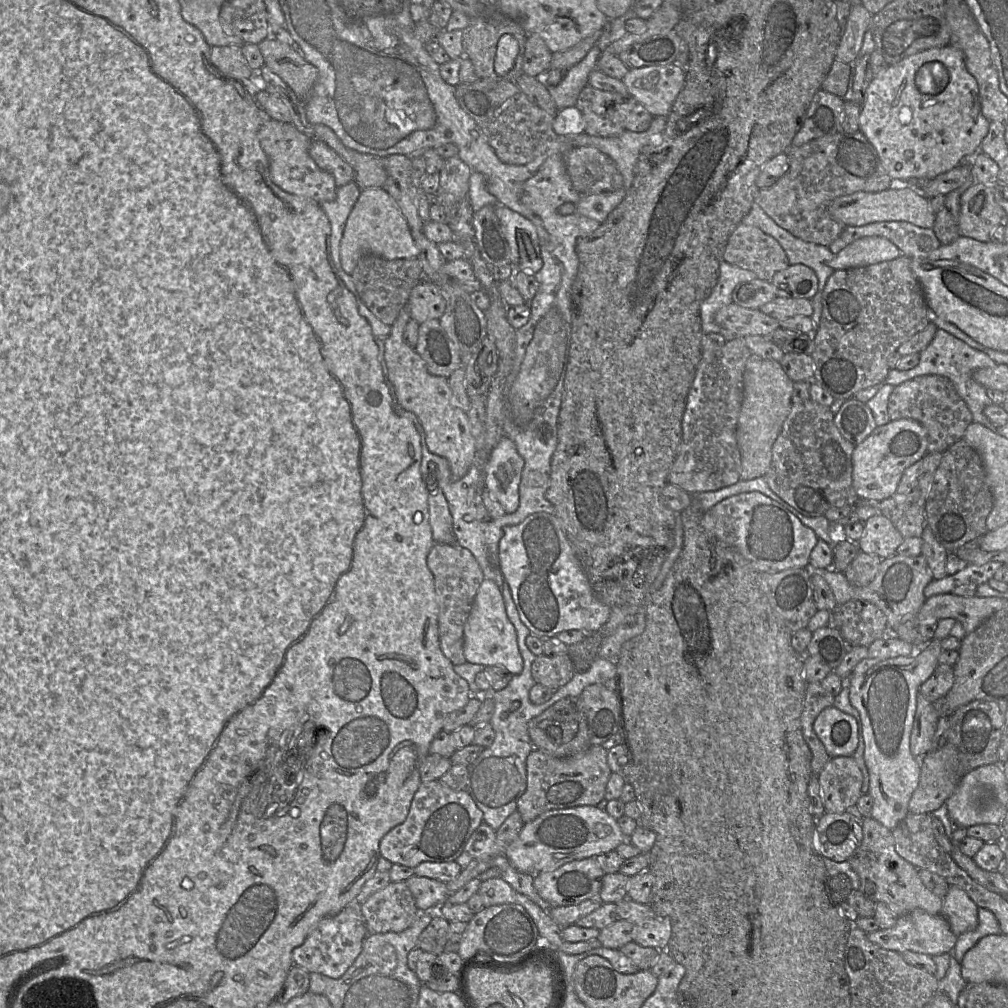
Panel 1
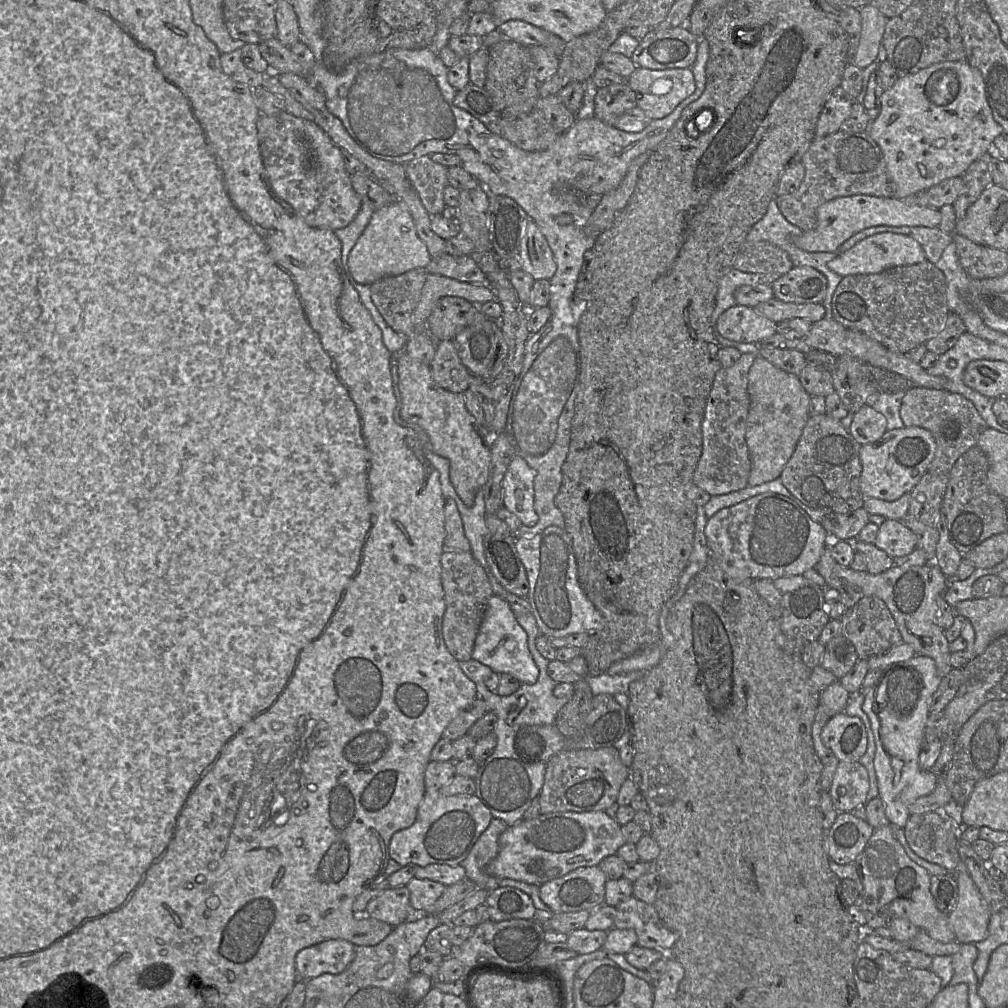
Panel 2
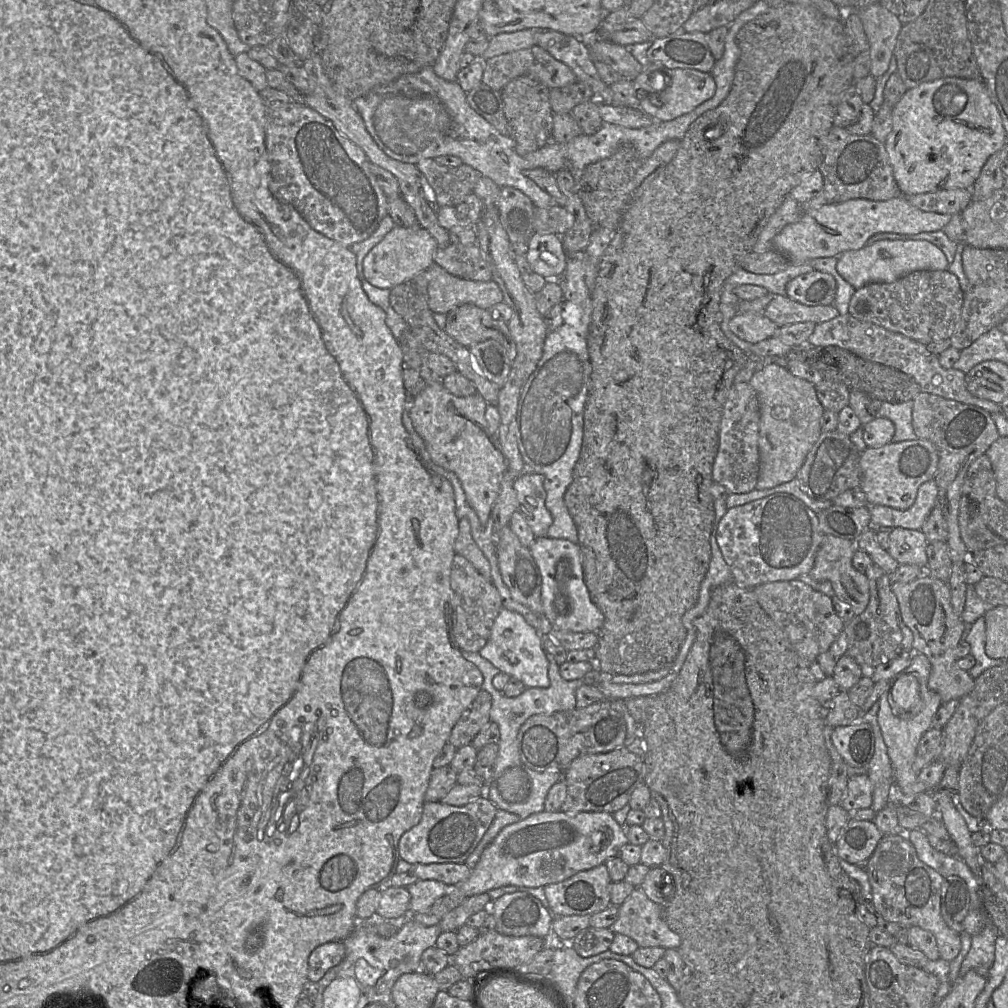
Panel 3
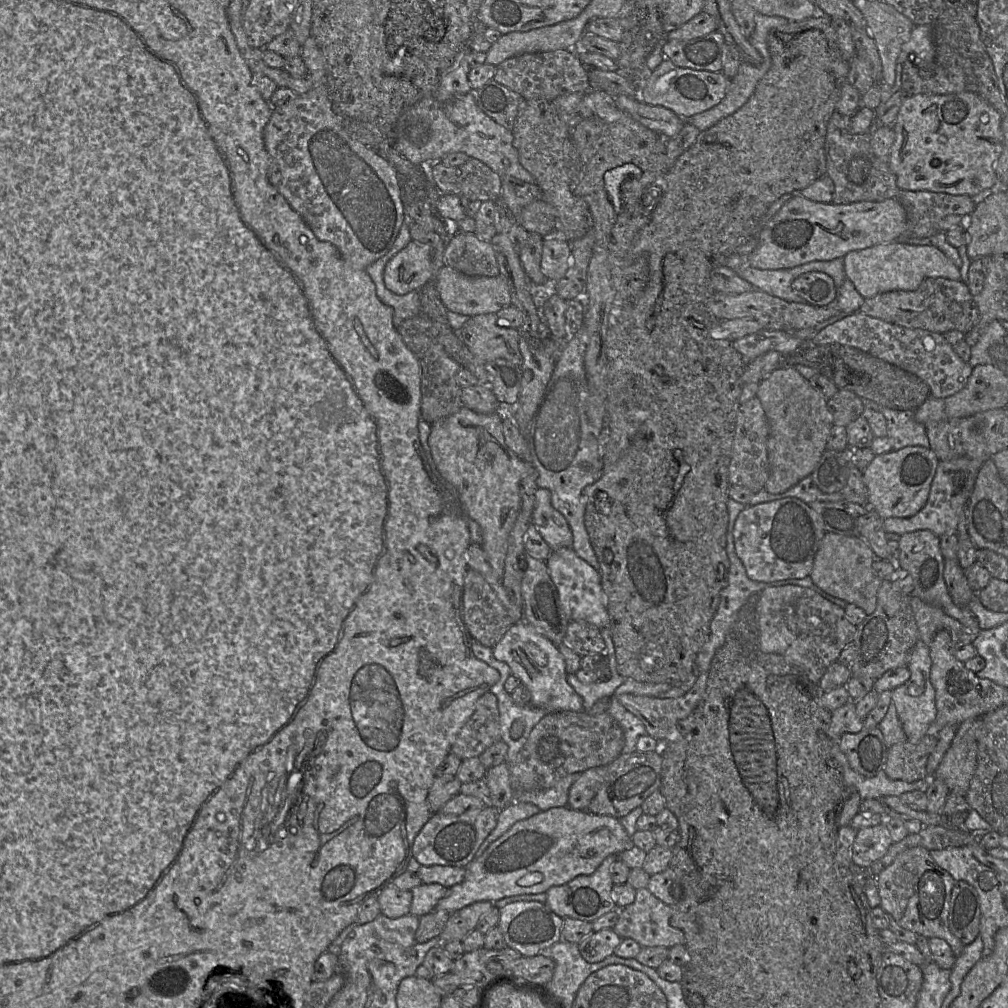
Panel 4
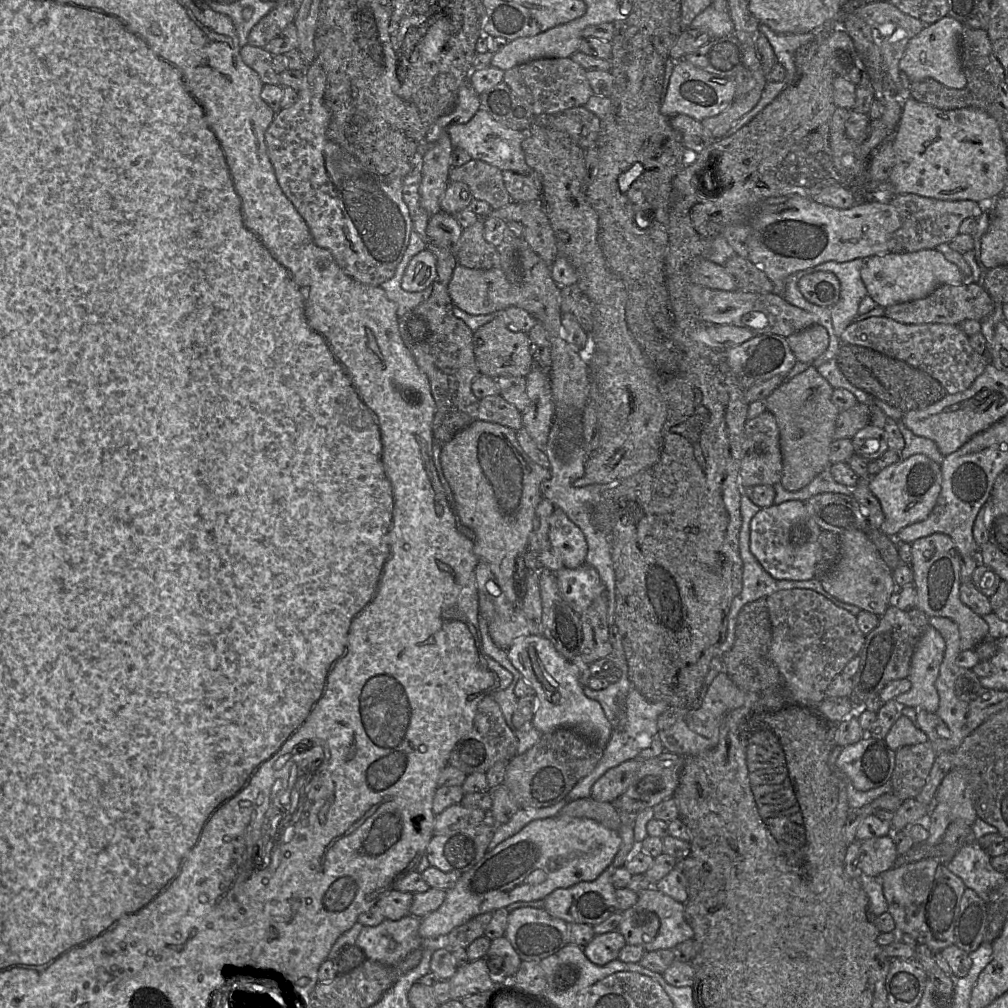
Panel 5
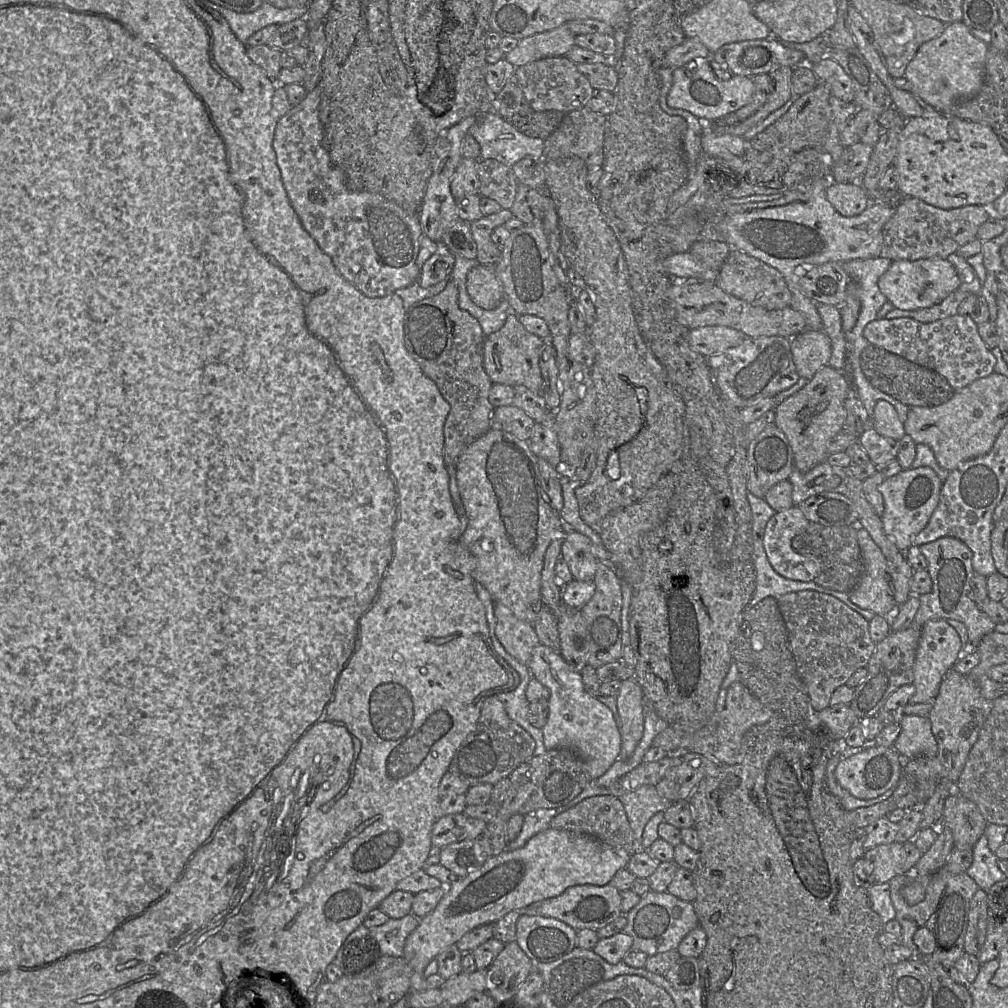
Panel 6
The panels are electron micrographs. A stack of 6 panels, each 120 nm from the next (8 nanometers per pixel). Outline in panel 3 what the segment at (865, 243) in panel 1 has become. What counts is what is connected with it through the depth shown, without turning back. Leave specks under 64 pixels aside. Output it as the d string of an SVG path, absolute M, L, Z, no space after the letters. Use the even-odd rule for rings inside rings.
M878 240L859 250L850 250L837 258L836 269L855 289L870 283L892 283L919 270L948 270L945 254L925 240Z

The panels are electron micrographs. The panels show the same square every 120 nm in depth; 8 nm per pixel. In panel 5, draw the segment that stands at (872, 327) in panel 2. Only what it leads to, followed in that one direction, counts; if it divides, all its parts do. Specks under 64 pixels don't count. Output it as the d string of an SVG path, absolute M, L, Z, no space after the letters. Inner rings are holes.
M965 281L961 284L945 284L936 288L925 298L904 302L885 308L886 316L904 324L941 323L960 325L964 320L982 321L995 308L995 302L978 283Z

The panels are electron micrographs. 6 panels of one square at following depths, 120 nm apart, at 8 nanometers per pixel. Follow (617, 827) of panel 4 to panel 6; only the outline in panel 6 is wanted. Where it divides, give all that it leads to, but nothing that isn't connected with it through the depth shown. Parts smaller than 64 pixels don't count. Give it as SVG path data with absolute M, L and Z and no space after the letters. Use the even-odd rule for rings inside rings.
M551 827L534 835L521 848L505 850L499 855L491 856L478 869L449 886L444 886L445 894L437 906L420 919L416 929L407 937L403 957L414 974L415 982L424 978L424 969L431 960L436 959L446 947L456 944L469 931L492 924L513 910L559 896L569 887L583 884L607 885L619 870L627 868L629 859L630 855L625 850L611 847L592 836Z

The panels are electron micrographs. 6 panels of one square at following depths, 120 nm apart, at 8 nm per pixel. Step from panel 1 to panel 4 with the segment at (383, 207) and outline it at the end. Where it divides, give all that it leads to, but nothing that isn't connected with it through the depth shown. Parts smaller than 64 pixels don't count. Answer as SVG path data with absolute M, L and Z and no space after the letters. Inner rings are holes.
M411 240L385 265L383 281L396 294L419 291L432 280L431 247Z

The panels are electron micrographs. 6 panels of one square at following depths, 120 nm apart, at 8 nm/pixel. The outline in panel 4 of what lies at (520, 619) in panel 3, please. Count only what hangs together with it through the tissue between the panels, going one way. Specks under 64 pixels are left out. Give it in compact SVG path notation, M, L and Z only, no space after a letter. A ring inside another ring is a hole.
M525 620L513 623L501 640L492 648L493 656L505 662L531 693L531 705L548 713L584 711L583 699L567 681L566 664L556 644L542 635Z

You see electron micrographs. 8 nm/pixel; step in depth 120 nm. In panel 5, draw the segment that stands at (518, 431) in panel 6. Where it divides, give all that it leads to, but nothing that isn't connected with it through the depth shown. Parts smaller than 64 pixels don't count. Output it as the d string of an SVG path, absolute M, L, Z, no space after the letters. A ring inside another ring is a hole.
M501 395L487 396L479 400L478 419L506 426L514 431L523 427L522 412Z

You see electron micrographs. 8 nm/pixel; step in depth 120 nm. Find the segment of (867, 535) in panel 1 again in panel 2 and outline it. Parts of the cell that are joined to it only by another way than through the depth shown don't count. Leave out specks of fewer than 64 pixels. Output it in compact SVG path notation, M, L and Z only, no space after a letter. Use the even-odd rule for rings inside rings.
M885 519L879 526L874 545L895 559L917 548L917 536L901 521Z

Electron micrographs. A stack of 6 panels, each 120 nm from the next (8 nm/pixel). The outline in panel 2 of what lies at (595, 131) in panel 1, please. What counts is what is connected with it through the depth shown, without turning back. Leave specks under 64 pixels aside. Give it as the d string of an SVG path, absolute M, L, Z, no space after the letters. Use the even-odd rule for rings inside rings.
M626 82L597 88L594 96L594 117L612 125L626 111L636 107L636 96Z

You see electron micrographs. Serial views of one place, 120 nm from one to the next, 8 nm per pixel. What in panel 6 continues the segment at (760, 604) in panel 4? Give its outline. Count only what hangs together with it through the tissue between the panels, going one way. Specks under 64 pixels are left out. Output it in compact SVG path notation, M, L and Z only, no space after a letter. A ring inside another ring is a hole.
M816 591L792 592L776 599L787 628L797 672L807 688L812 707L821 711L830 706L831 696L837 687L846 684L859 668L866 668L876 646L870 637L869 621L842 601Z

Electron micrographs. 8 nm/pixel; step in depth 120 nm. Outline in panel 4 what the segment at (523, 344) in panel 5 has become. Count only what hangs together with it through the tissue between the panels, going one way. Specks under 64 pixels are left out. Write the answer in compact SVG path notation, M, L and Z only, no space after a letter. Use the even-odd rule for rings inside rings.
M496 314L471 316L455 332L483 364L497 359L510 361L517 366L523 363L519 348L522 331L499 325Z

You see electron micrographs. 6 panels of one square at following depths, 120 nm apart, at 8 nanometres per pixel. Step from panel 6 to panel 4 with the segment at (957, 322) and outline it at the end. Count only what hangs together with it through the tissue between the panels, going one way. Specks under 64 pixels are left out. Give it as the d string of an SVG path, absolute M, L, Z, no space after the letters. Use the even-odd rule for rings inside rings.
M854 312L823 327L811 341L816 345L838 343L853 347L910 372L928 384L932 398L946 398L959 393L974 368L955 353L943 334L905 328L861 312Z

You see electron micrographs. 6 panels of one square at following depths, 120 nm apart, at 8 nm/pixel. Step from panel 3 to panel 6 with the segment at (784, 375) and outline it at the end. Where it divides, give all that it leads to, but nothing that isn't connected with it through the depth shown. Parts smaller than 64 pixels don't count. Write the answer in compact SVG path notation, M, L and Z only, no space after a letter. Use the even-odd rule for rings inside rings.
M825 366L803 388L773 410L775 424L784 432L792 447L795 469L806 473L826 460L828 442L845 424L847 412L844 402L851 393L850 377L840 370Z

